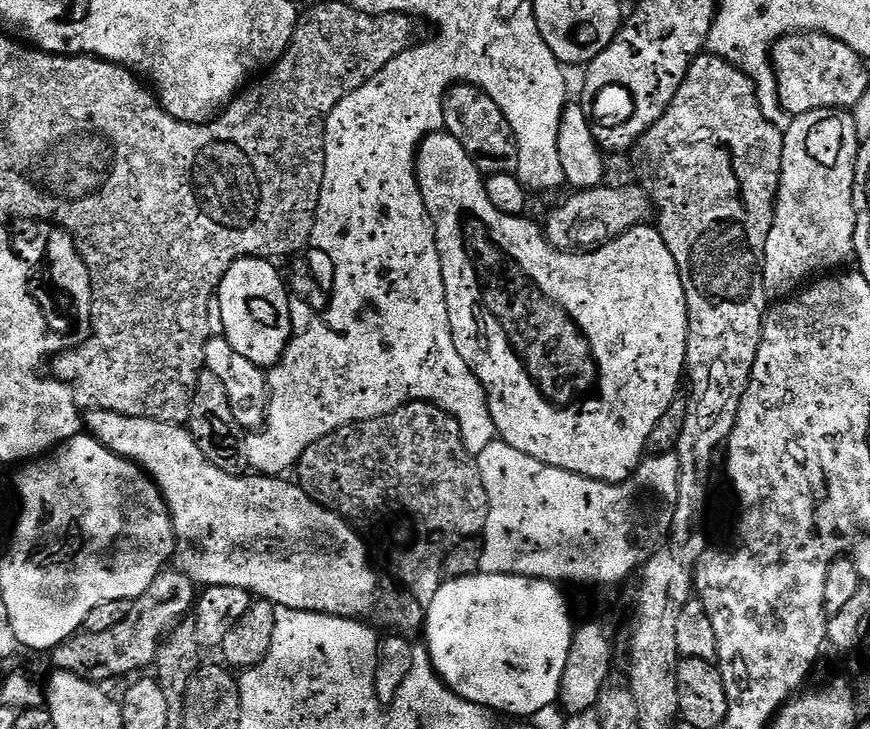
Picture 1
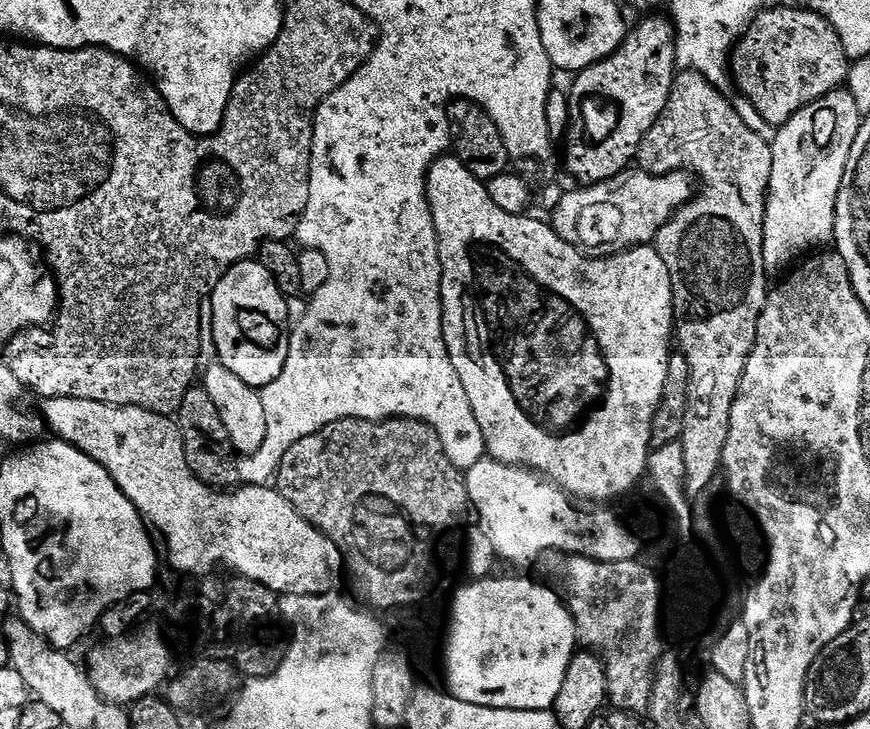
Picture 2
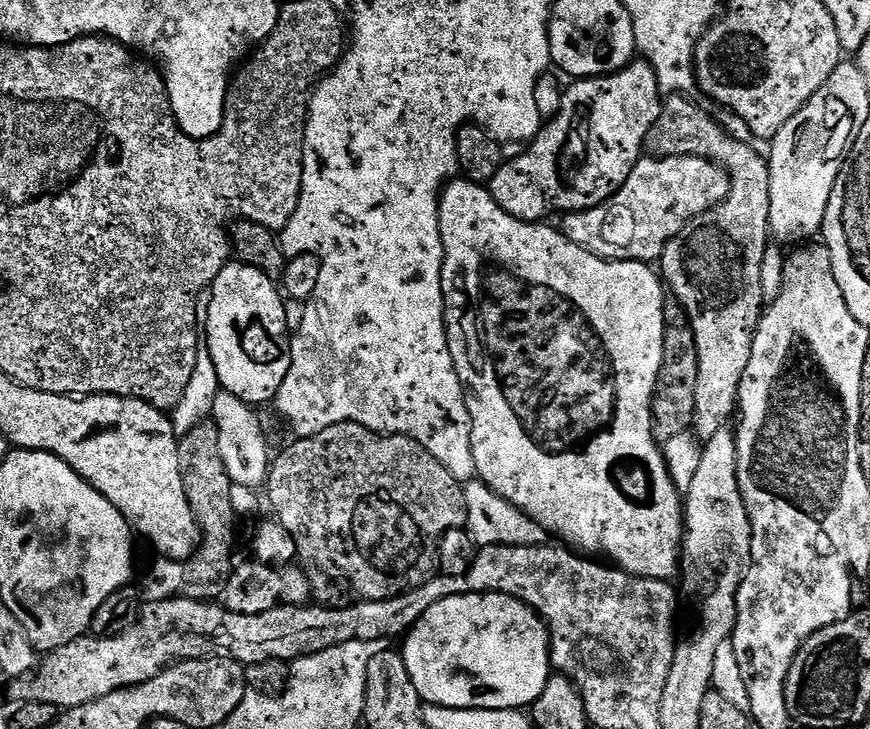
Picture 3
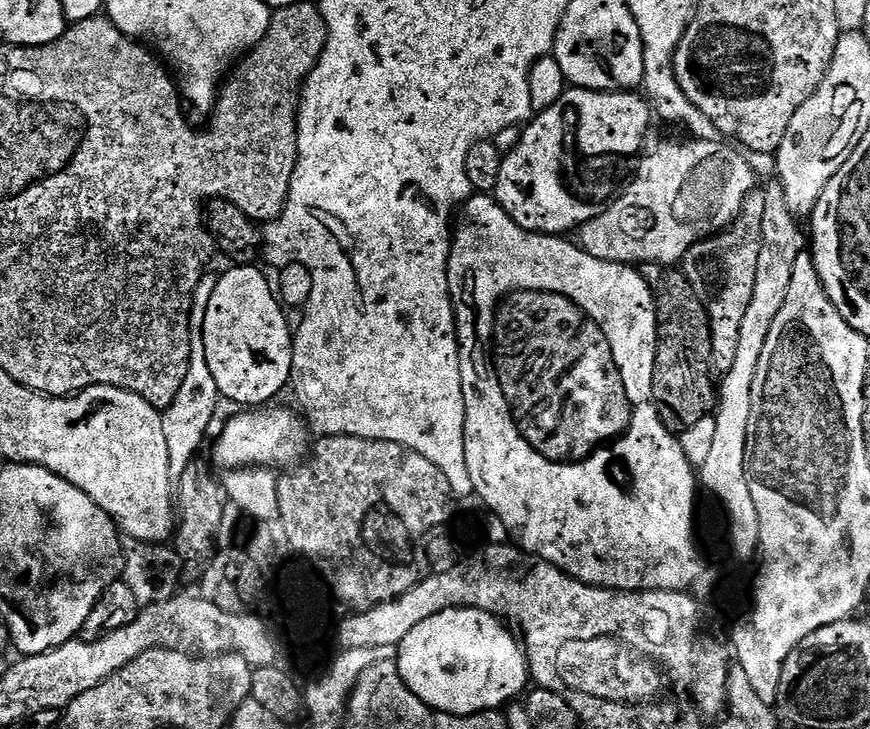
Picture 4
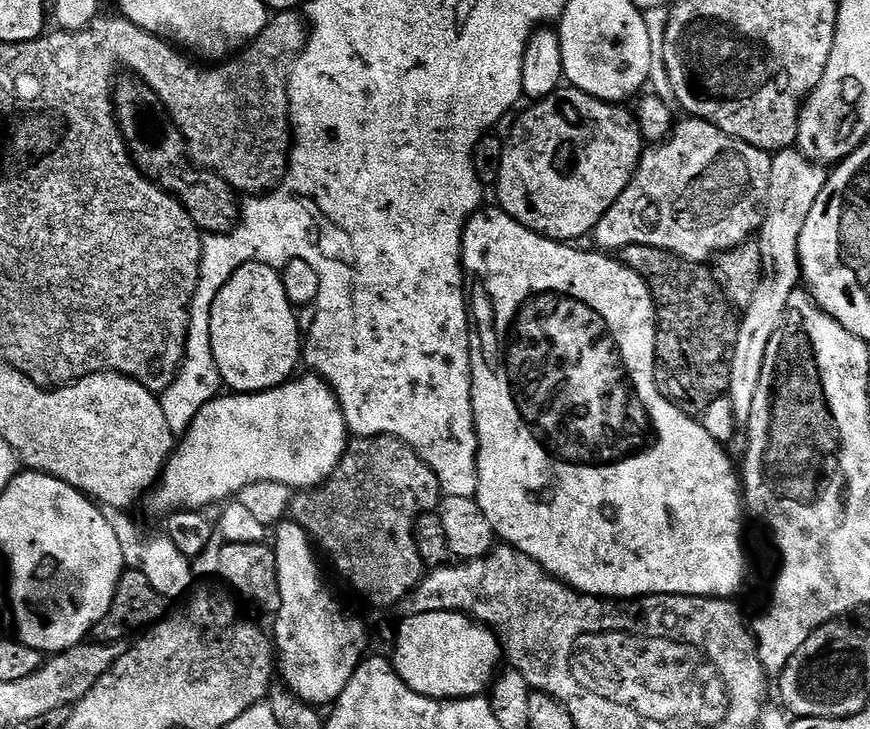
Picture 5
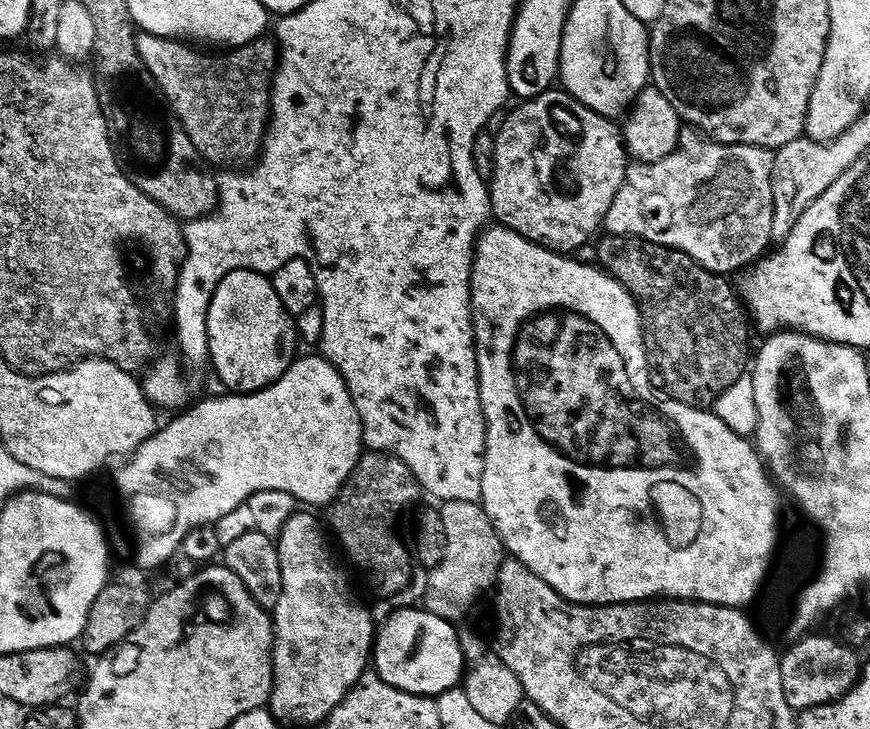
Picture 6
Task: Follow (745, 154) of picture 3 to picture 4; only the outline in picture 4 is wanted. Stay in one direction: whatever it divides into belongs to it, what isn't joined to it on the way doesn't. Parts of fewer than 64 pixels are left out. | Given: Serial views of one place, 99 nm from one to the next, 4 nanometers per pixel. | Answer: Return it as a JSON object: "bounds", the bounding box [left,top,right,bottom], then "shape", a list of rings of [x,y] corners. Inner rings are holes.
{"bounds":[682,207,764,374],"shape":[[[745,207],[727,228],[697,240],[682,261],[684,276],[708,309],[712,331],[712,366],[720,374],[734,366],[742,318],[746,318],[746,306],[750,306],[750,298],[754,298],[754,277],[758,275],[758,254],[764,245],[764,235],[761,209],[752,207]]]}

